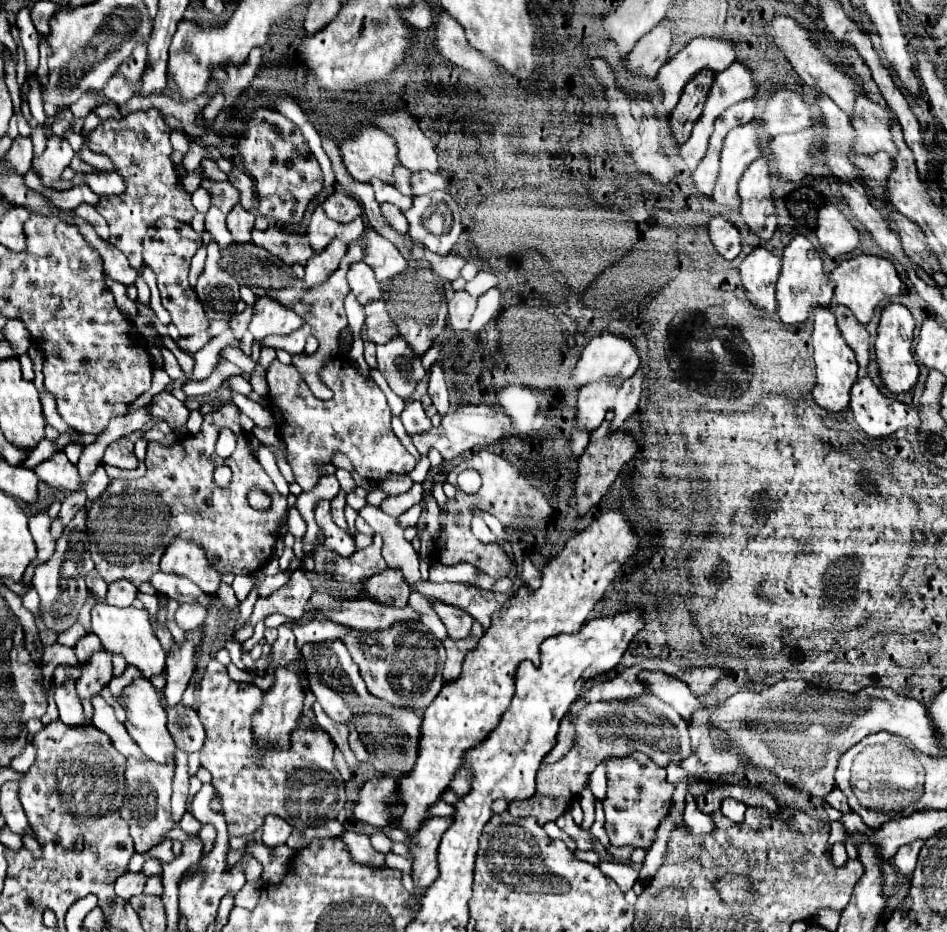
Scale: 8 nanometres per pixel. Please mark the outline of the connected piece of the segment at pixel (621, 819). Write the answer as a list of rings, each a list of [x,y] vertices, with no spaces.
[[[638,751],[620,759],[608,759],[606,767],[608,767],[608,791],[604,799],[606,813],[604,829],[610,837],[610,845],[616,847],[632,845],[648,849],[654,841],[656,827],[670,811],[676,787],[666,779],[666,771],[662,767],[658,767],[648,755]]]

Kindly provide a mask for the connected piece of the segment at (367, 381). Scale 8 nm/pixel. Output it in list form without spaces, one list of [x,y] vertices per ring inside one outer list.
[[[344,355],[326,363],[320,371],[320,379],[334,391],[330,401],[316,399],[294,365],[282,365],[274,359],[266,369],[270,409],[276,419],[276,427],[288,445],[288,463],[294,471],[296,483],[304,491],[310,491],[320,477],[316,467],[330,463],[334,451],[346,453],[354,469],[372,483],[382,481],[392,473],[410,473],[416,459],[404,449],[390,429],[388,403],[382,389],[370,377],[362,375]]]

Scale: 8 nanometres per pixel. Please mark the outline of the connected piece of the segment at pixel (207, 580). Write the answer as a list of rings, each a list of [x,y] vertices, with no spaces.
[[[180,537],[166,547],[160,569],[188,577],[204,593],[216,593],[222,577],[216,569],[210,567],[210,559],[200,545],[194,545],[194,541],[182,541]]]

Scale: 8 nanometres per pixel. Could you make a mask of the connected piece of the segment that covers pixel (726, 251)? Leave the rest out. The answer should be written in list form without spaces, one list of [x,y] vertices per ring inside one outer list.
[[[714,215],[708,223],[710,239],[714,241],[714,247],[720,255],[726,259],[734,259],[742,249],[742,235],[736,225],[732,225],[724,215]]]

